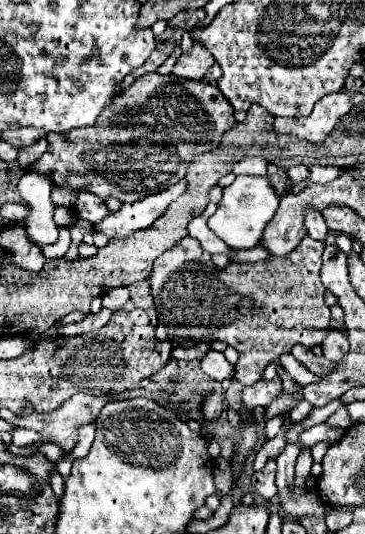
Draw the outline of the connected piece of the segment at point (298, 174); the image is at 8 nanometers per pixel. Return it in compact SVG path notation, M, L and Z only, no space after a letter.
M294 165L294 167L288 169L286 175L288 175L288 179L292 183L300 183L300 181L304 181L308 177L308 167L306 165Z

